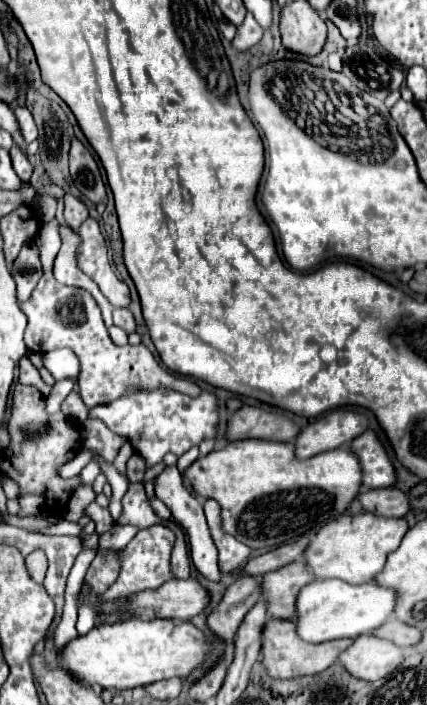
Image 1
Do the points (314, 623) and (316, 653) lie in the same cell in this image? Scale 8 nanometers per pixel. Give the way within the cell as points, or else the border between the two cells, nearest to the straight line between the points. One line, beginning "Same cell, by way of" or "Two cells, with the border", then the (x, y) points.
Two cells, with the border (295, 621), (295, 624), (297, 625), (298, 635), (303, 640), (305, 640), (305, 642), (320, 644), (323, 642), (338, 639), (354, 639)

